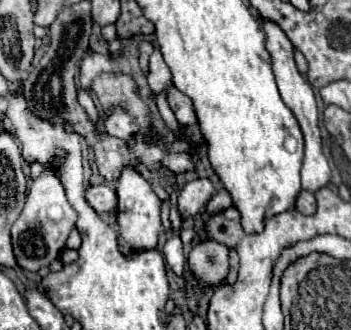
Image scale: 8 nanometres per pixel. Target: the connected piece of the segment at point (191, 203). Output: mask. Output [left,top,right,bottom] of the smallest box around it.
[178,178,214,218]

